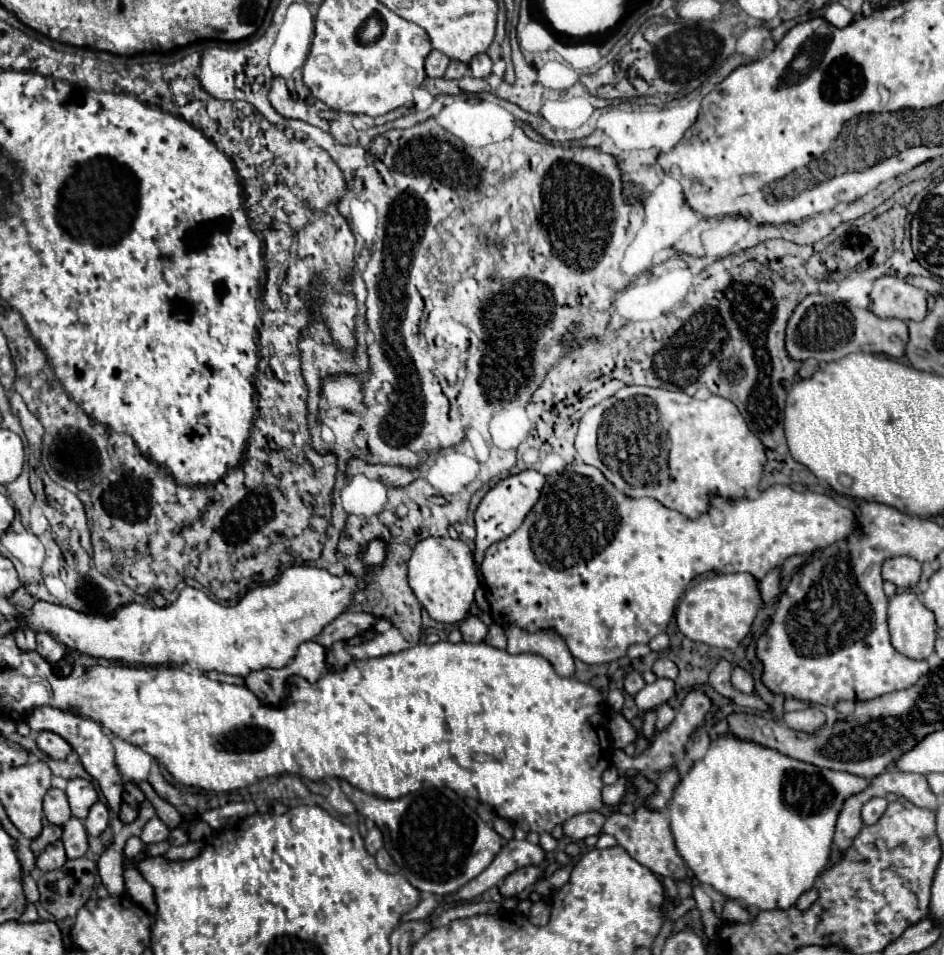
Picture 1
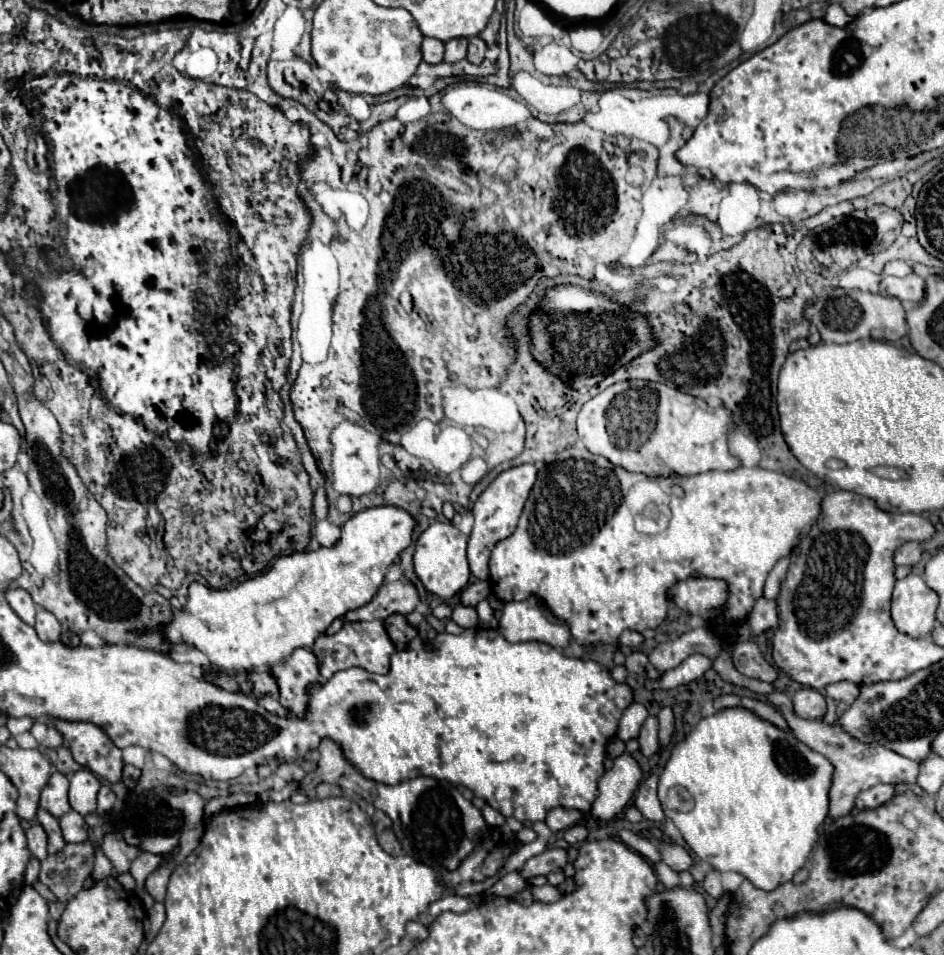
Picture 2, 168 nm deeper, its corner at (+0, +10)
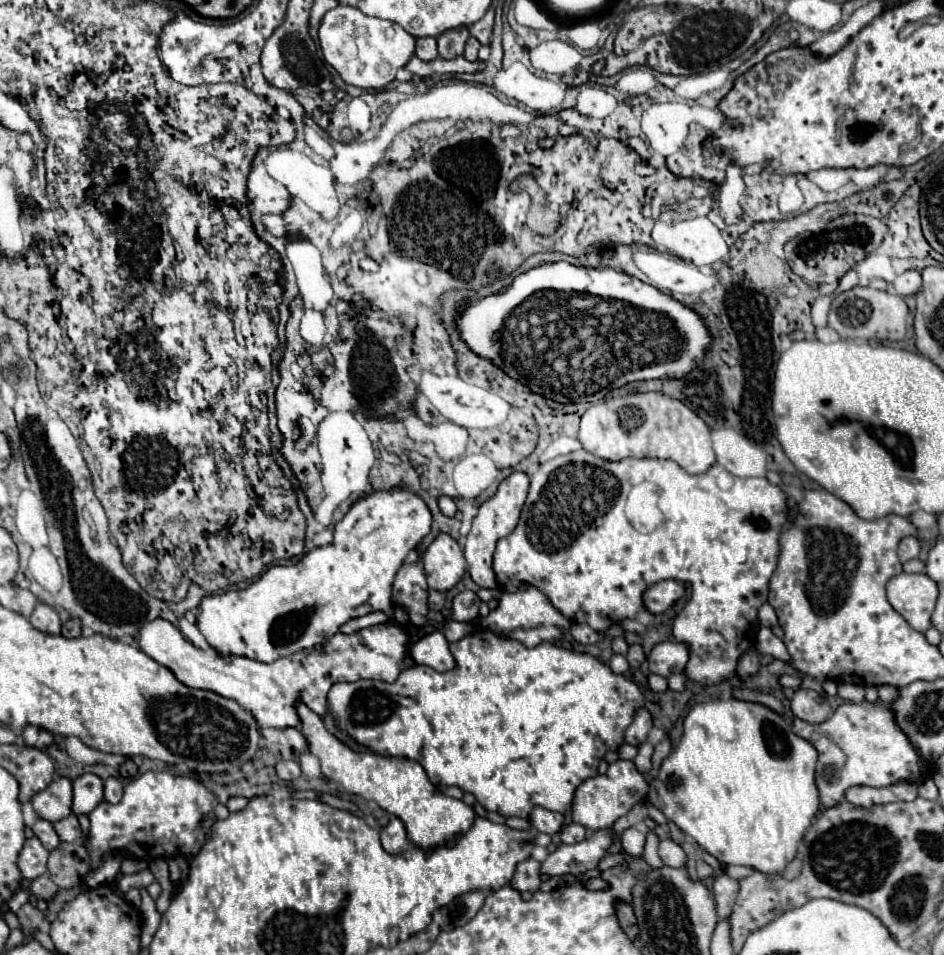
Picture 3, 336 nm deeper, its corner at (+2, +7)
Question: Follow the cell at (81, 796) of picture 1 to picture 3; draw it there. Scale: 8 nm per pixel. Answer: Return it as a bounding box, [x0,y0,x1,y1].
[72,773,102,815]

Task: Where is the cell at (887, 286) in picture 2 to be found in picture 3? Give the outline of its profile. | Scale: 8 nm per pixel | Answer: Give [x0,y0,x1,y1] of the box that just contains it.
[892,271,922,297]

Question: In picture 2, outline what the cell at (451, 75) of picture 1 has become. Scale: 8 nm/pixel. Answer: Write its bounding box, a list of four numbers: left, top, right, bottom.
[444,38,466,62]

